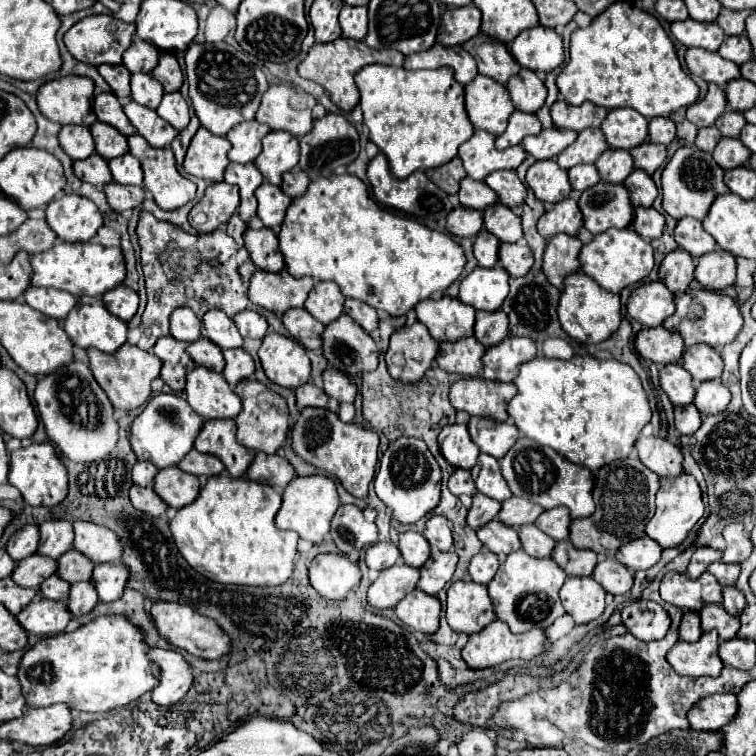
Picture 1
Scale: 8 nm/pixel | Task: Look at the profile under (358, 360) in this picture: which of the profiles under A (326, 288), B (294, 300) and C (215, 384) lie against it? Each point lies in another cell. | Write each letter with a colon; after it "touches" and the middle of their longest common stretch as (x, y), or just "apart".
A: touches (334, 319)
B: apart
C: apart

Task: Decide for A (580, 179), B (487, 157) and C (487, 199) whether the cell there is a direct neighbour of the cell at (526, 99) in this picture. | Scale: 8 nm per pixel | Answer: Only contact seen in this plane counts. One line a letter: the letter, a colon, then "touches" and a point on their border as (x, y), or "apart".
A: apart
B: apart
C: apart

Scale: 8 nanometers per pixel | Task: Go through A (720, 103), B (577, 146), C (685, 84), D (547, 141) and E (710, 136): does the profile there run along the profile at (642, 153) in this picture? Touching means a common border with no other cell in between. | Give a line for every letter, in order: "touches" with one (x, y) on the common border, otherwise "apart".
A: apart
B: apart
C: apart
D: apart
E: apart

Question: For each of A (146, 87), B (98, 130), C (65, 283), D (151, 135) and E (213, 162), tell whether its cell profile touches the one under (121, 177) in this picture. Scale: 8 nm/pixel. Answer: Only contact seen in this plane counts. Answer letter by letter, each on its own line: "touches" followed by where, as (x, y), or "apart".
A: apart
B: touches (118, 155)
C: apart
D: apart
E: apart

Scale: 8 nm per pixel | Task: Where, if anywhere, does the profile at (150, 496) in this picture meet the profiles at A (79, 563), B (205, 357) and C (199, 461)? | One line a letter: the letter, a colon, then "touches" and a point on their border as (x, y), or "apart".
A: apart
B: apart
C: apart

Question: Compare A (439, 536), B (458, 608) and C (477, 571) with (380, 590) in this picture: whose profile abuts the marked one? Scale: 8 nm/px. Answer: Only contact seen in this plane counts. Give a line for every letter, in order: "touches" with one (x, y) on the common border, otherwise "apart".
A: apart
B: apart
C: apart

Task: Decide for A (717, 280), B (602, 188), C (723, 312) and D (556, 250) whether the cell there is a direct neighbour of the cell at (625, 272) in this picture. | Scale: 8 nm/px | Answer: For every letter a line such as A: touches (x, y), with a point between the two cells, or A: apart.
A: apart
B: touches (613, 227)
C: apart
D: touches (578, 258)

